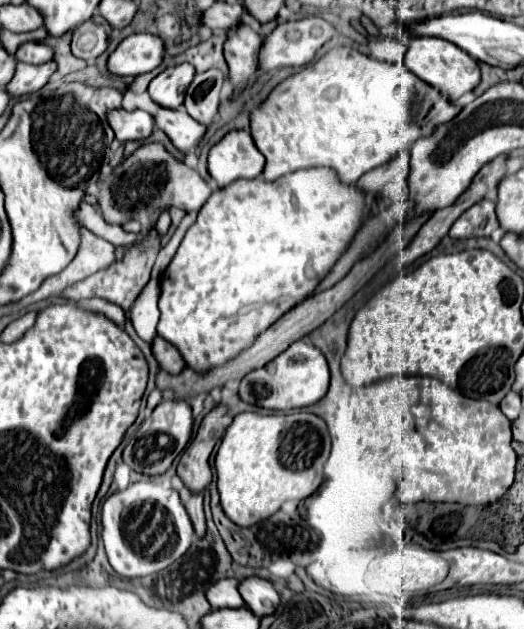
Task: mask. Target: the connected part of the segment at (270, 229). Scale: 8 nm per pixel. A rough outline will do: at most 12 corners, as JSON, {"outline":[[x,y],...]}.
{"outline":[[331,168],[215,190],[157,334],[209,372],[311,296],[365,222]]}

